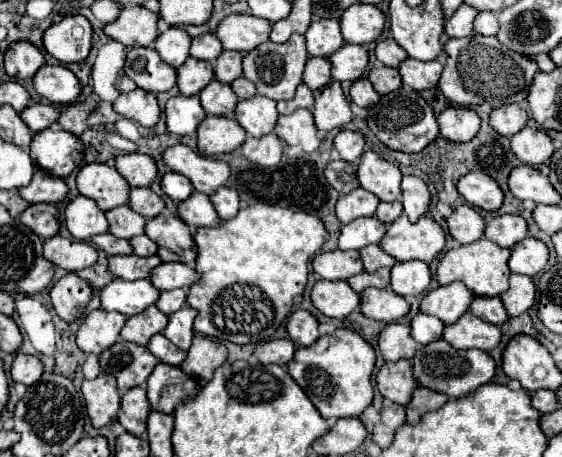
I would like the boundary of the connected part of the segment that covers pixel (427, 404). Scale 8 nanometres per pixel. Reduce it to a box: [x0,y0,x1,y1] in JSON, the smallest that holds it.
[405,387,447,425]

